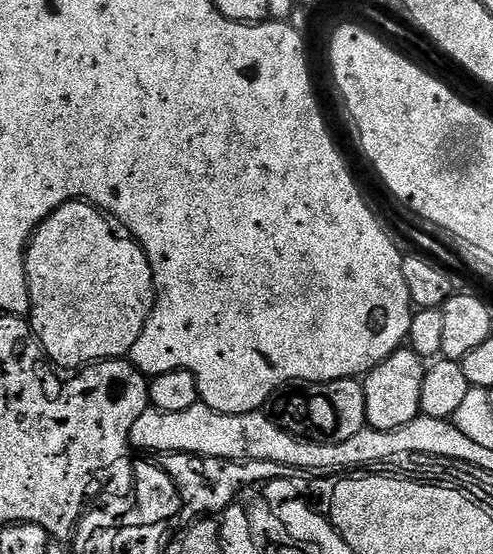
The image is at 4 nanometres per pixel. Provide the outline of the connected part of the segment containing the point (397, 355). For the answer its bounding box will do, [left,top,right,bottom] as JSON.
[362,346,427,432]

